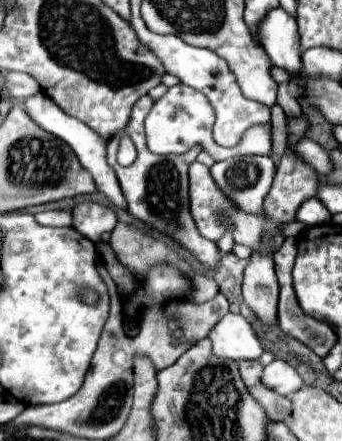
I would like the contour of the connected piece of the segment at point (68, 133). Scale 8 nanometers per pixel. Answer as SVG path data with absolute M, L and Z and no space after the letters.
M38 93L38 95L34 95L34 97L28 97L28 99L22 101L22 105L24 105L24 109L28 111L28 115L30 115L42 129L48 129L48 133L52 133L52 135L56 135L56 137L62 137L62 141L68 143L68 145L74 149L74 153L76 153L76 157L80 159L80 163L84 165L84 169L88 169L88 171L92 173L98 191L102 191L116 207L128 209L126 199L124 199L122 189L120 189L120 183L118 183L118 177L116 177L114 169L106 163L106 145L108 145L106 139L102 139L96 131L92 131L86 123L78 121L76 117L66 115L46 93Z

